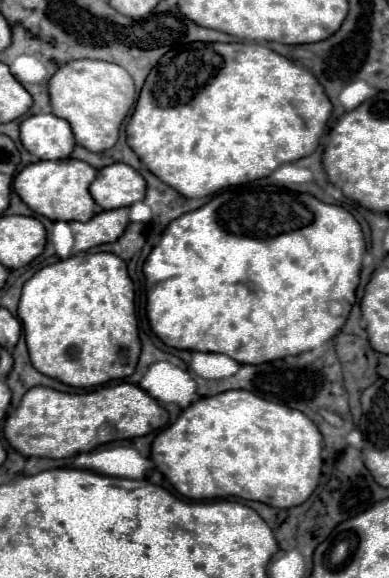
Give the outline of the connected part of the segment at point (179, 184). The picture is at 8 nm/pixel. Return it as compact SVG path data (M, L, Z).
M193 42L193 44L187 44L187 46L181 46L181 48L175 48L175 50L167 52L157 62L157 66L149 72L149 76L145 80L145 86L143 86L143 90L139 94L135 112L133 112L133 116L131 116L129 124L127 124L127 144L133 148L133 152L139 156L139 160L145 162L147 168L159 180L163 180L167 186L175 188L185 198L203 198L203 196L209 196L209 194L213 194L213 192L217 192L221 188L227 188L227 186L239 186L239 184L247 184L247 182L265 178L275 168L279 168L281 164L295 162L295 160L299 160L303 156L313 154L317 144L319 144L319 138L321 138L321 134L325 130L329 114L331 114L331 102L329 102L323 86L317 82L317 78L309 70L293 64L291 60L287 60L285 56L279 56L277 52L269 50L267 46L261 46L261 44Z

